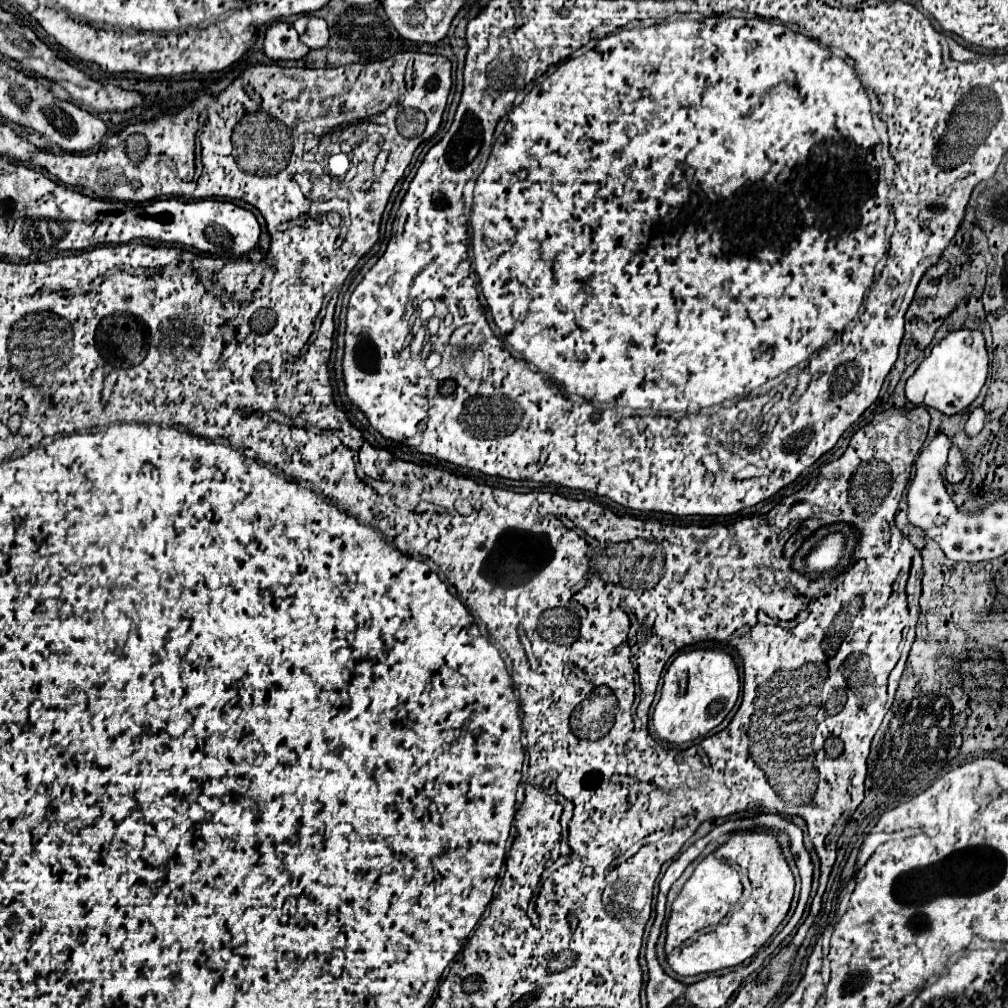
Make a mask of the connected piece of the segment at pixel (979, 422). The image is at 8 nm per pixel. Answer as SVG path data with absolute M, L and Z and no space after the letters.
M974 408L972 410L972 414L970 414L970 418L968 418L968 422L966 422L966 434L972 438L972 436L976 436L982 428L984 428L984 410L982 408Z

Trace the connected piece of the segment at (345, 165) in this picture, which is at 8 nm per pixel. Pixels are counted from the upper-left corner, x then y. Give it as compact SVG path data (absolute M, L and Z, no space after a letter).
M353 152L351 153L338 153L333 158L333 172L334 175L338 178L342 178L348 170L353 170L354 167L351 163L351 155L353 155Z

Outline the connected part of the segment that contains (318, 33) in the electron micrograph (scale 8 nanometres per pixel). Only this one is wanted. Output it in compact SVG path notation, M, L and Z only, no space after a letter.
M300 16L294 22L294 28L296 28L300 40L308 48L320 48L320 46L328 44L328 26L326 26L326 20L322 20L322 18Z

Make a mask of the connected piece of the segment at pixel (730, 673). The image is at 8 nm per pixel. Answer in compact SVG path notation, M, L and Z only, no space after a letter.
M692 648L674 658L664 676L660 702L654 710L654 730L670 744L704 738L734 708L740 692L738 666L734 658L718 648Z

